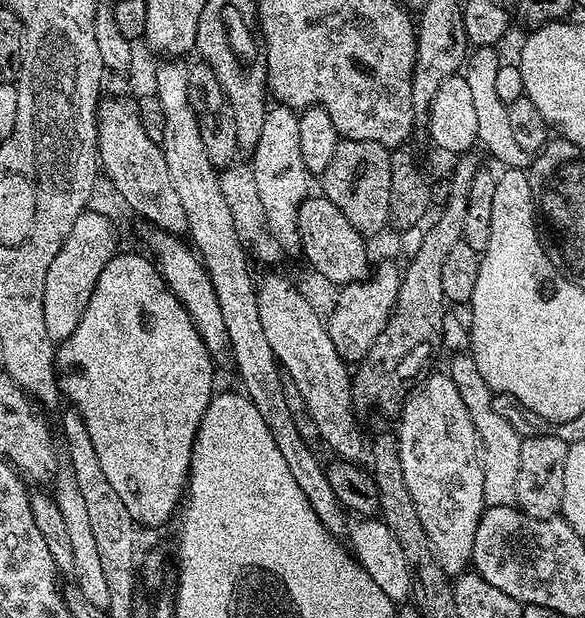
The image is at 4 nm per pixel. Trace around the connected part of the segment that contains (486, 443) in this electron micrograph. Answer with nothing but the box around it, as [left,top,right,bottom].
[447,353,522,507]

